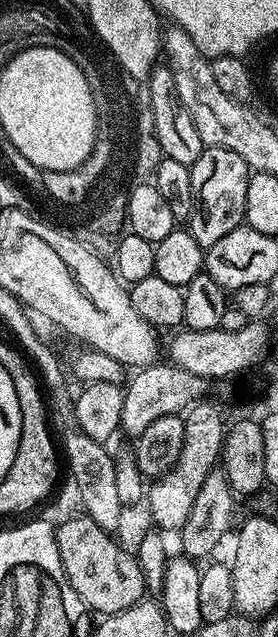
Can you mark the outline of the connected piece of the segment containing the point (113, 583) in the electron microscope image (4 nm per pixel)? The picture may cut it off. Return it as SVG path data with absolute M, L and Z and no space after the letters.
M87 514L78 515L57 525L56 543L59 556L62 558L63 570L66 572L70 586L74 588L79 598L89 611L96 611L100 616L111 616L130 608L145 597L146 587L143 580L143 570L137 562L137 555L124 550L117 539L98 526Z

